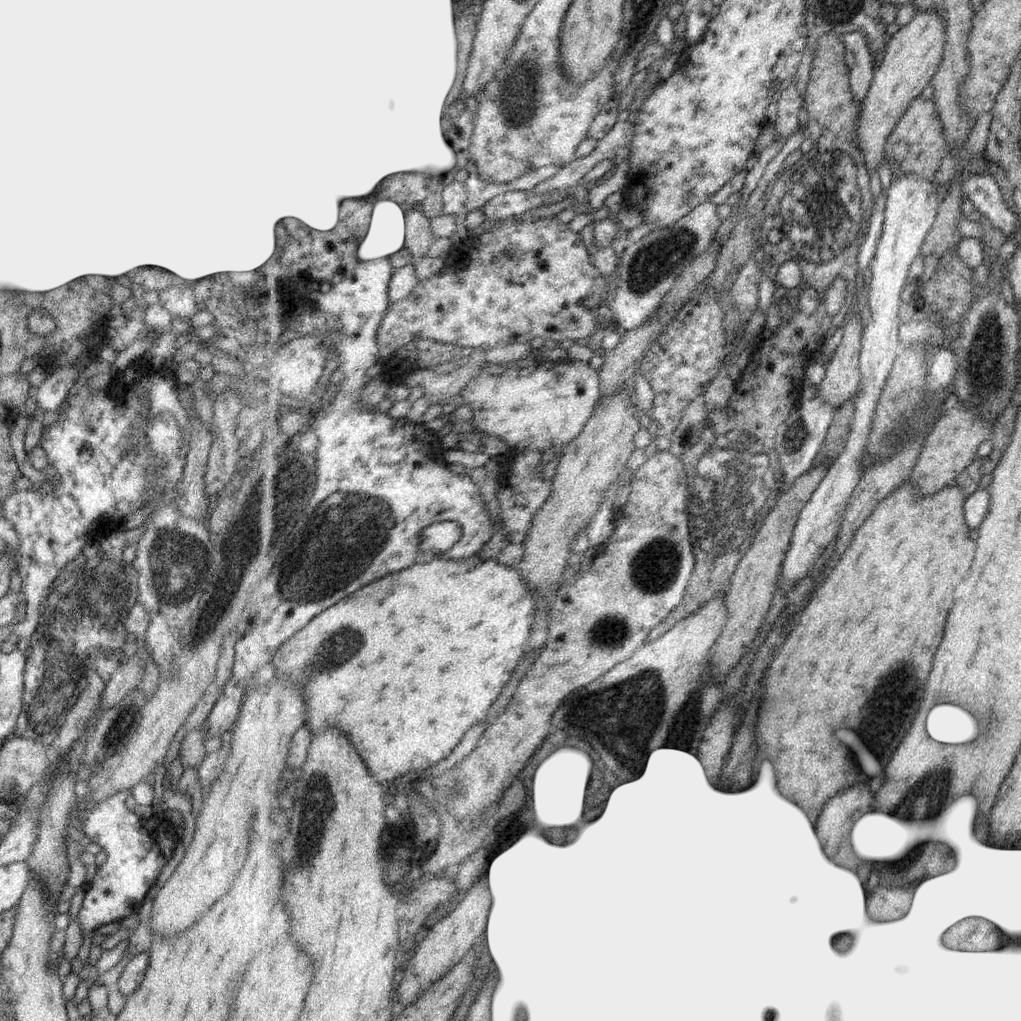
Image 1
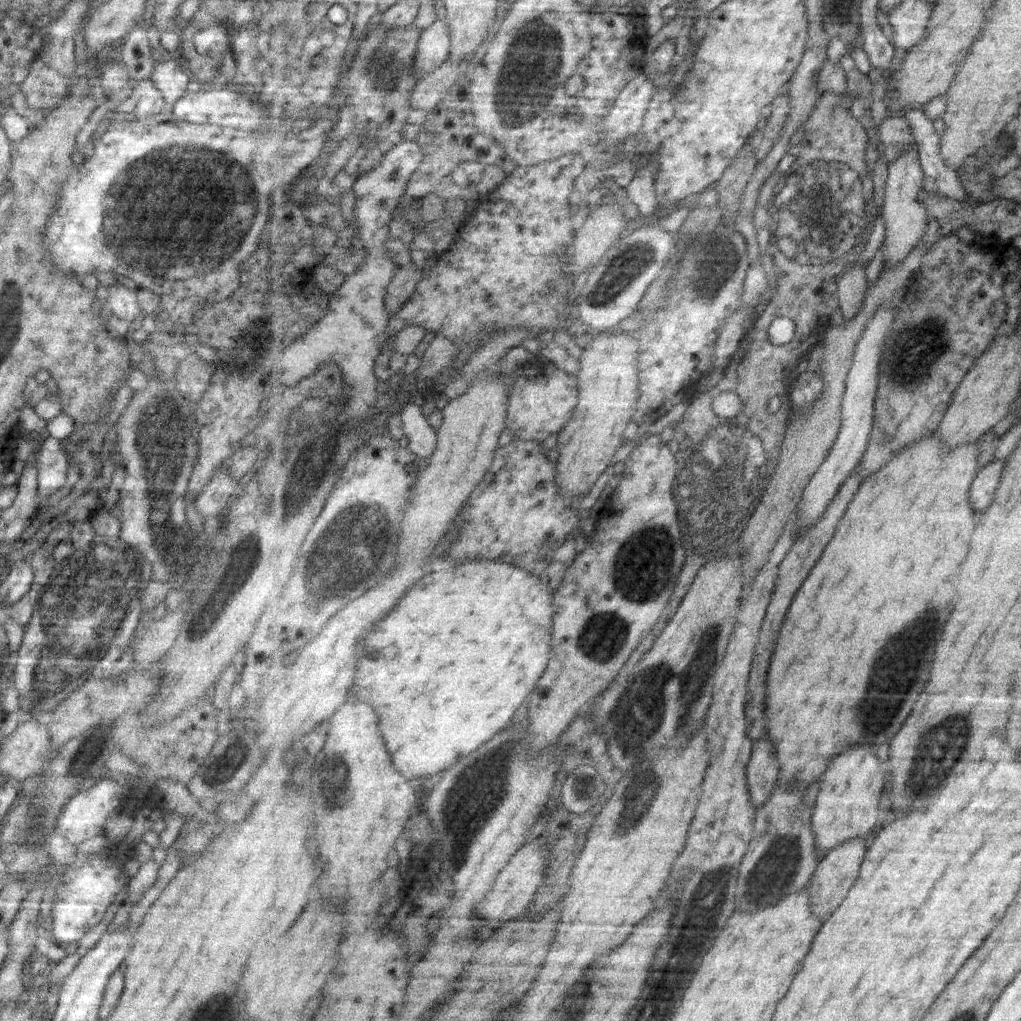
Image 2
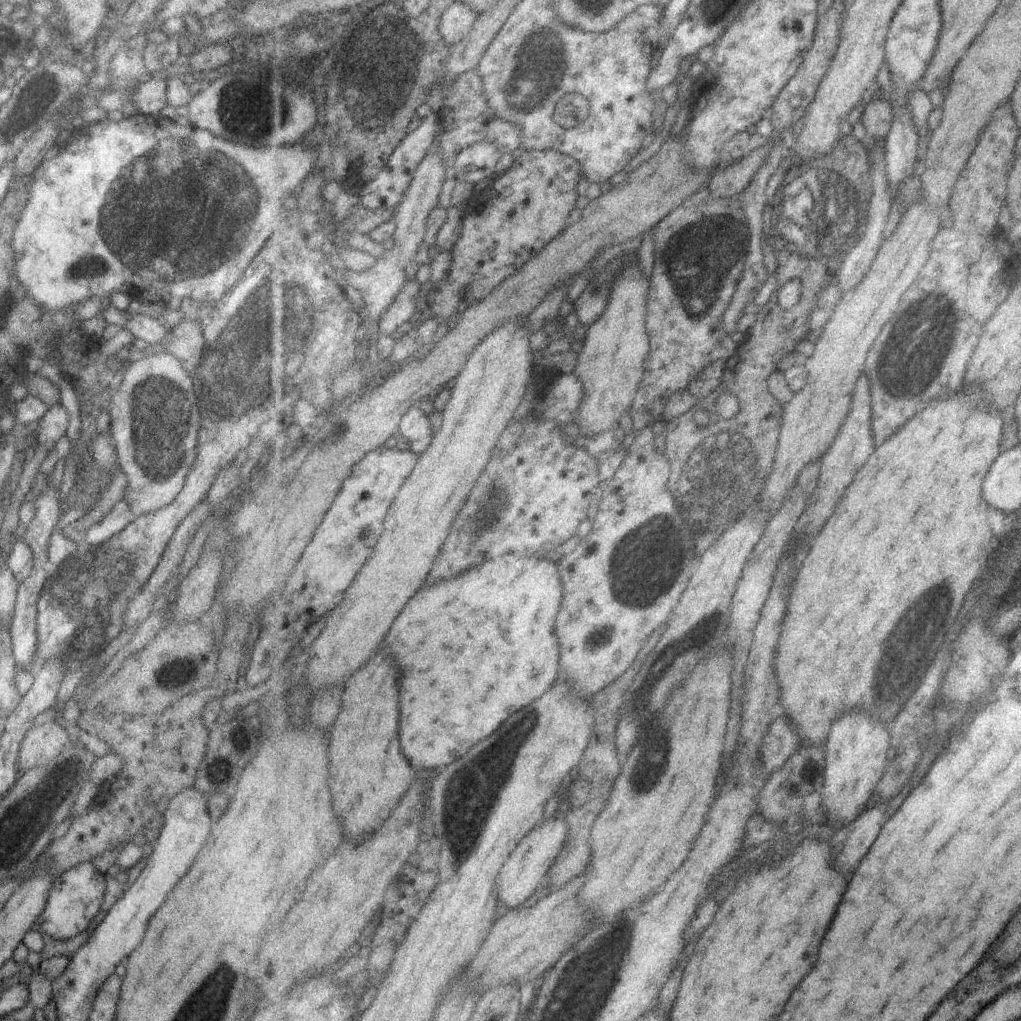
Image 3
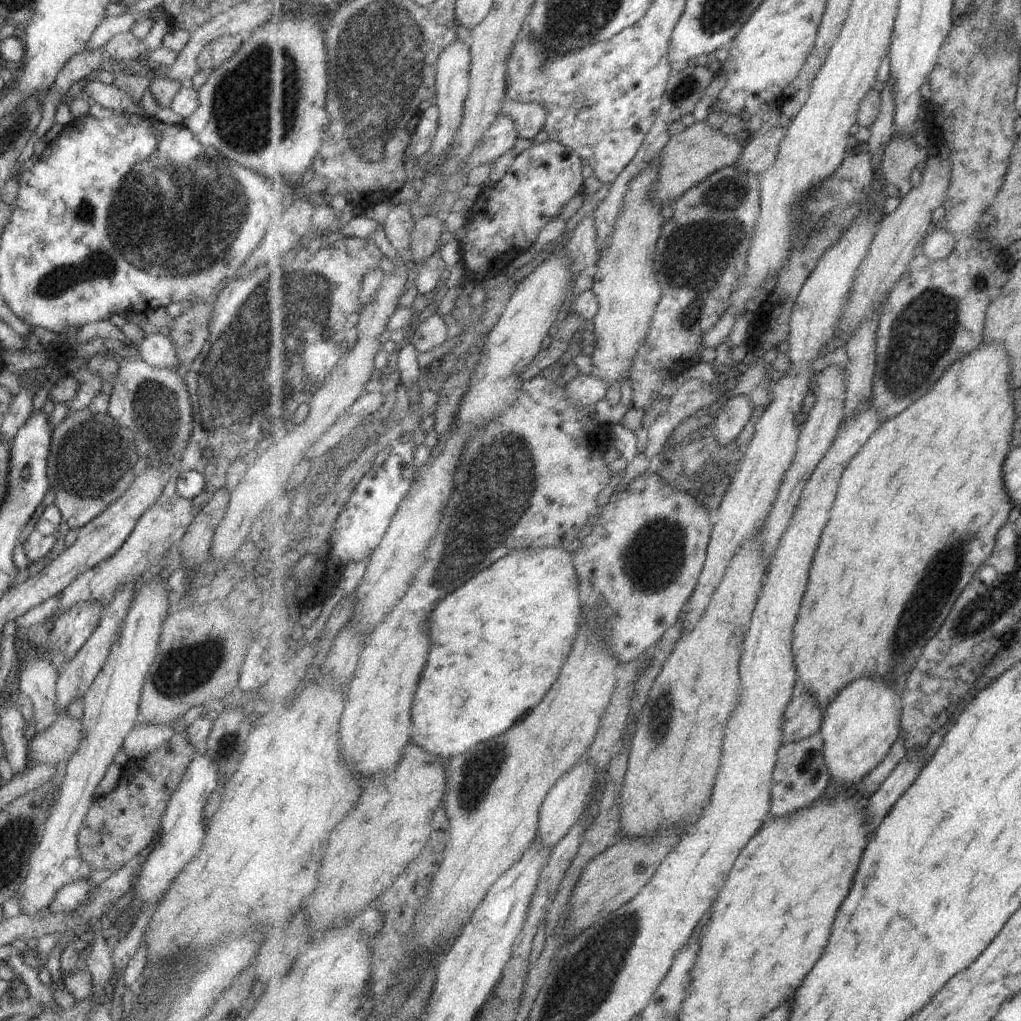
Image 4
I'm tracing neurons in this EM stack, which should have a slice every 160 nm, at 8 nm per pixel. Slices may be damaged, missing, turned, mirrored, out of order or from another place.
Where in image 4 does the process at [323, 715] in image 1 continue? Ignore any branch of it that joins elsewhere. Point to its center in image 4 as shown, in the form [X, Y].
[500, 644]

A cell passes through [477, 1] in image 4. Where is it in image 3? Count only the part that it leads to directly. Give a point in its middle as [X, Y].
[459, 21]

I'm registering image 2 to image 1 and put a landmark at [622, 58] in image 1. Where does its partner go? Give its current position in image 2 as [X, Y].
[615, 47]

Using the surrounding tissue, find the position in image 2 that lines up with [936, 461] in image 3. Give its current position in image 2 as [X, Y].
[936, 461]

